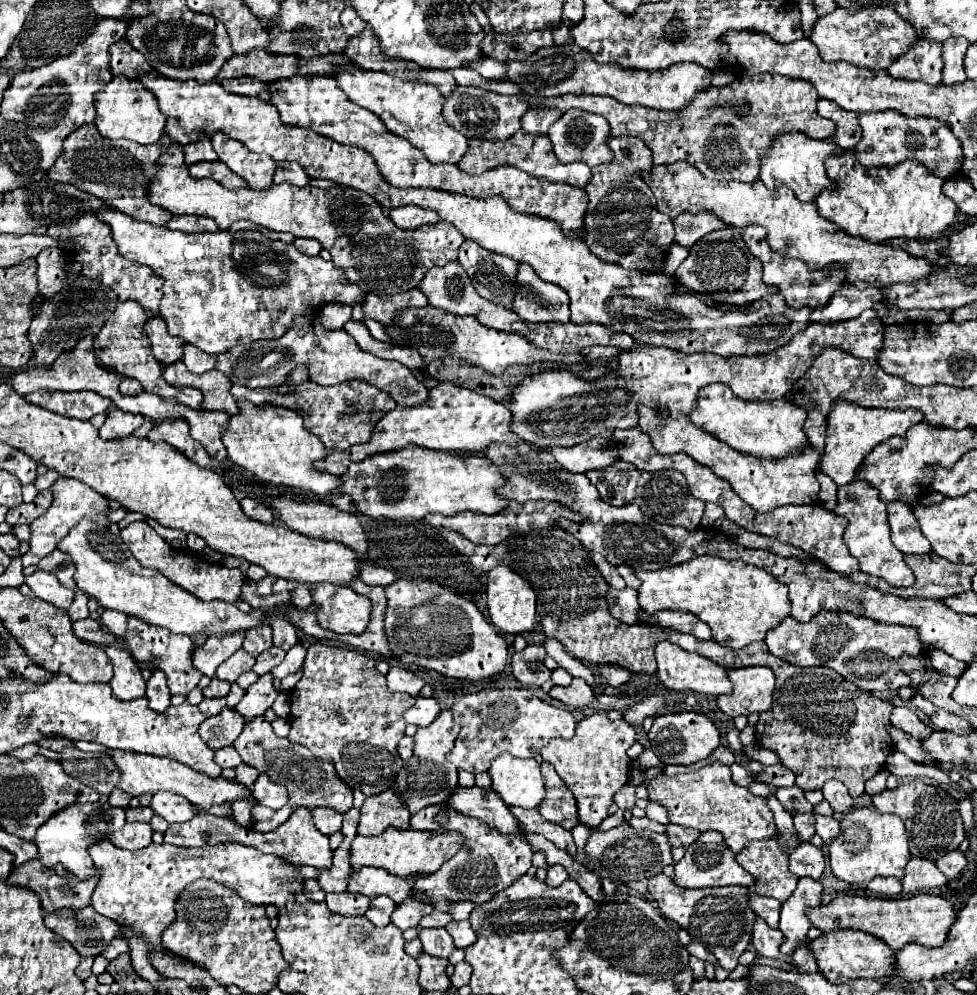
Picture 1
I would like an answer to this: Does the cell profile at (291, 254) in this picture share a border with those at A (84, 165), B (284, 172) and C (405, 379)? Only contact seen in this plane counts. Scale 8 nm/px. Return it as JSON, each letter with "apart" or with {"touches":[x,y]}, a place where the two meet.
{"A":{"touches":[136,218]},"B":"apart","C":{"touches":[295,318]}}

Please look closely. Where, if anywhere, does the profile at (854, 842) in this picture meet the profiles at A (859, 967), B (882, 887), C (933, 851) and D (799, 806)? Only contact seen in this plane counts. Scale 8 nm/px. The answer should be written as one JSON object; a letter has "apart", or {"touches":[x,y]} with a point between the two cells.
{"A":"apart","B":{"touches":[883,875]},"C":{"touches":[901,823]},"D":"apart"}

